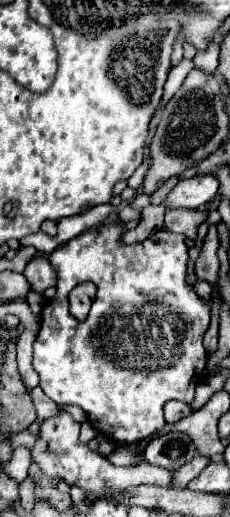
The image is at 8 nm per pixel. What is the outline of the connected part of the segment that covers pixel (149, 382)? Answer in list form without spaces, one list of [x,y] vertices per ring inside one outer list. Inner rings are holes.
[[[110,222],[110,224],[100,224],[100,228],[88,230],[84,234],[68,241],[57,248],[52,255],[51,264],[57,272],[56,296],[42,308],[40,312],[40,332],[34,340],[34,358],[32,358],[32,366],[34,370],[40,374],[40,388],[44,390],[44,394],[48,398],[52,398],[58,406],[62,404],[78,404],[86,416],[88,422],[96,428],[98,434],[106,436],[112,442],[138,442],[148,438],[150,434],[158,432],[166,422],[164,422],[164,404],[168,400],[180,400],[180,402],[192,402],[194,398],[194,388],[198,386],[198,382],[202,380],[202,374],[206,374],[206,350],[202,346],[202,338],[204,332],[210,326],[210,306],[206,302],[202,302],[196,294],[194,288],[186,286],[186,264],[188,264],[188,246],[184,244],[184,236],[182,234],[172,234],[172,232],[158,232],[154,234],[154,240],[146,238],[144,242],[136,242],[136,244],[124,244],[122,242],[122,234],[124,234],[124,224],[122,222]],[[80,282],[94,282],[96,284],[96,298],[94,304],[90,308],[90,316],[84,322],[78,322],[70,312],[68,312],[68,292],[80,284]]]

